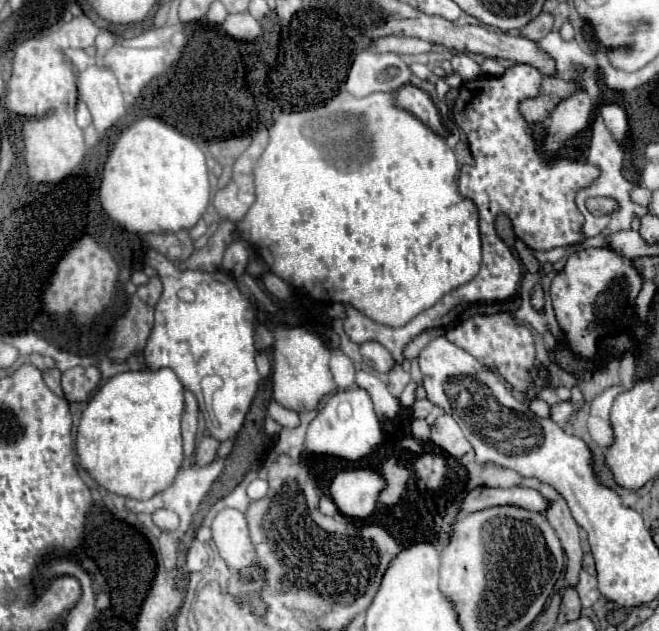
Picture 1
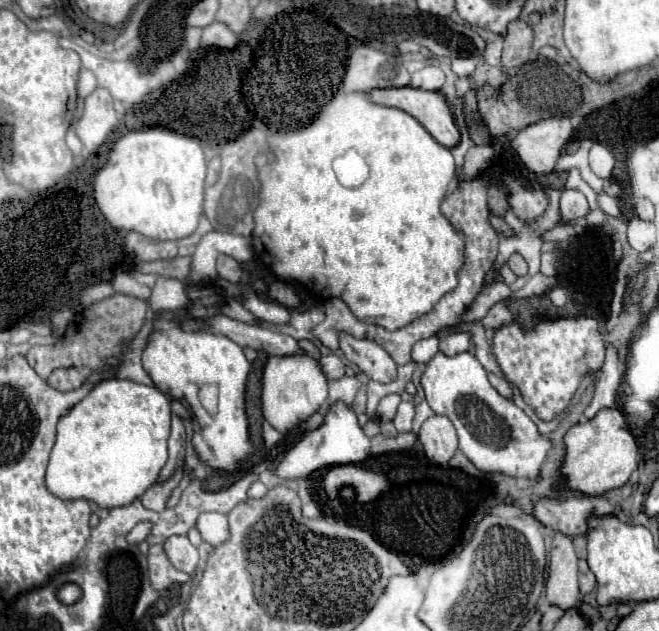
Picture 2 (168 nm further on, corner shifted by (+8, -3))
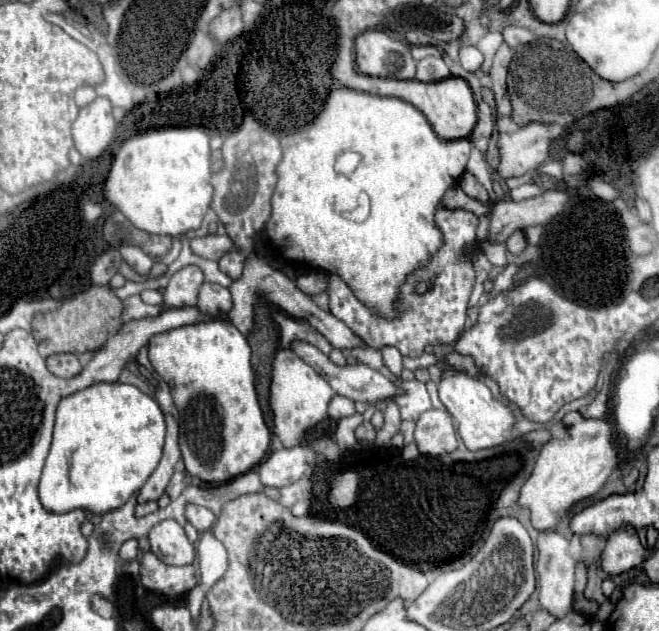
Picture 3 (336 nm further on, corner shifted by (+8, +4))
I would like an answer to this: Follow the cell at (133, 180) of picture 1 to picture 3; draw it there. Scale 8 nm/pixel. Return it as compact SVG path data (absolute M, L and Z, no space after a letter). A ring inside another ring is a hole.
M165 127L127 139L113 159L105 197L147 233L177 237L199 229L213 197L209 135L203 127Z

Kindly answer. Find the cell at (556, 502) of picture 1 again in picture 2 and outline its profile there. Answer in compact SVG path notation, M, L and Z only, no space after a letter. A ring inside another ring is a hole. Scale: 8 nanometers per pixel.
M553 532L553 550L549 552L549 578L547 578L547 600L563 610L569 610L581 598L577 584L577 556L573 550L571 536Z

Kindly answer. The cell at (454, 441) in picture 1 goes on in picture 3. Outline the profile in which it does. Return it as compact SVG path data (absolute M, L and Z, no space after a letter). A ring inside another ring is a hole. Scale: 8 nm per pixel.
M429 409L417 419L415 443L423 455L447 455L457 449L457 431L453 417L441 409Z

